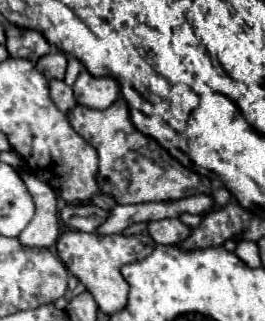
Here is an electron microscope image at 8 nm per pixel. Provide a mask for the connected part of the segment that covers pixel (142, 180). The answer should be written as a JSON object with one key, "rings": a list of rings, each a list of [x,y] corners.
{"rings":[[[122,97],[102,111],[78,105],[76,109],[72,109],[72,113],[68,113],[68,119],[70,119],[70,125],[76,129],[76,133],[82,135],[98,151],[100,169],[98,169],[96,179],[98,179],[102,193],[114,197],[120,205],[174,201],[174,199],[182,199],[192,193],[208,195],[212,191],[210,179],[190,169],[184,169],[152,137],[140,133],[132,125],[128,117],[128,105]]]}

